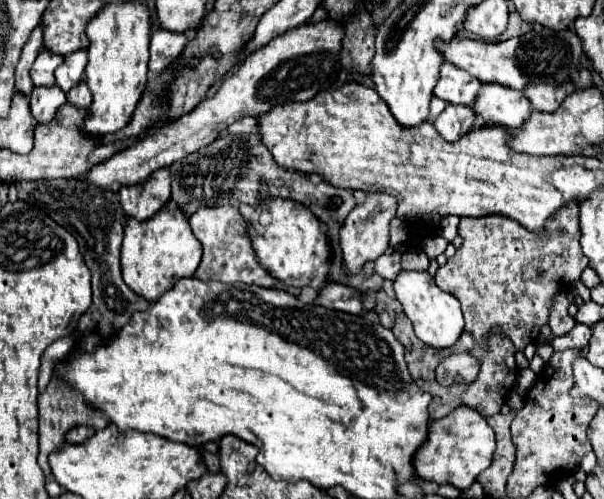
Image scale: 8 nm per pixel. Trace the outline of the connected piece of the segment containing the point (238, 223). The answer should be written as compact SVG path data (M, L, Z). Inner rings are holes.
M219 206L219 208L201 208L189 218L191 230L197 236L197 240L203 244L203 258L195 272L195 276L203 282L219 280L219 282L245 282L245 284L257 284L263 288L271 288L275 280L267 270L263 270L261 264L257 264L257 258L253 254L253 248L249 246L247 236L247 224L243 216L233 206Z

